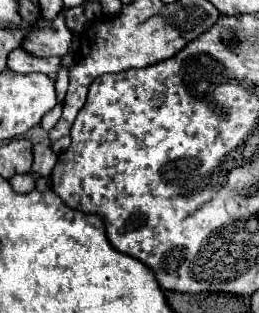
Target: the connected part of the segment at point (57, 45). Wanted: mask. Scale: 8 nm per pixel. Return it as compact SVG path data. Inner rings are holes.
M57 17L51 23L51 27L31 29L21 47L37 57L51 57L51 55L65 57L71 49L71 43L73 43L73 33L67 29L65 19Z

